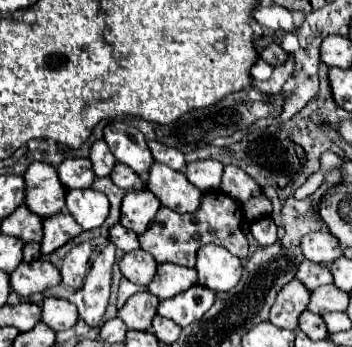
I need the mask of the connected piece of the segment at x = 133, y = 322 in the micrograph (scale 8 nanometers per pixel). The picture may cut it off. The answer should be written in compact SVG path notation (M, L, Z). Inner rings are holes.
M142 290L128 298L128 302L118 310L118 318L130 328L130 330L150 330L152 318L156 316L158 298L150 294L148 290Z

